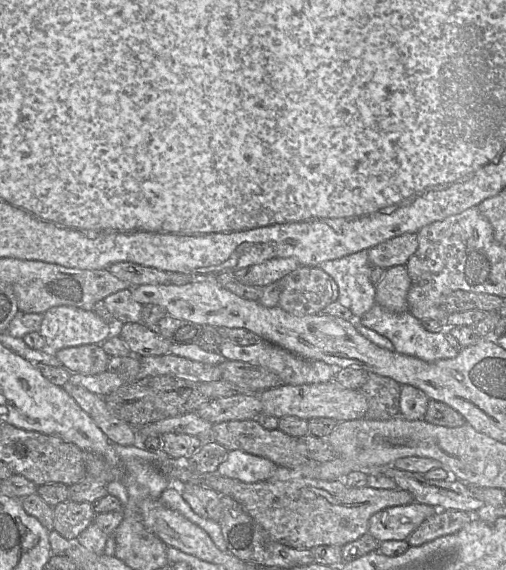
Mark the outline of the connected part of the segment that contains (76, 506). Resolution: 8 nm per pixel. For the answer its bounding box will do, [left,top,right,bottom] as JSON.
[53,500,96,540]

